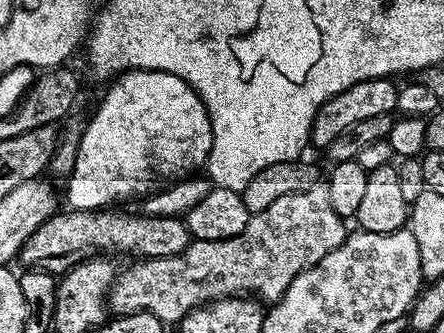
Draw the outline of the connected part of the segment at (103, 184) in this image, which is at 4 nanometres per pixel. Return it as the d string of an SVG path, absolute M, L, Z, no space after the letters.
M127 70L120 75L122 77L106 92L101 98L101 103L97 106L97 111L93 114L93 119L81 130L81 143L75 156L75 168L67 175L69 187L63 190L63 198L67 203L68 209L71 210L104 210L112 207L114 204L121 204L124 198L137 198L142 196L152 196L158 190L165 189L166 186L180 182L181 179L187 178L198 173L197 170L206 165L209 161L211 144L213 143L213 133L211 132L211 120L207 108L203 104L201 97L190 88L179 76L171 76L171 72L159 72L158 70Z

